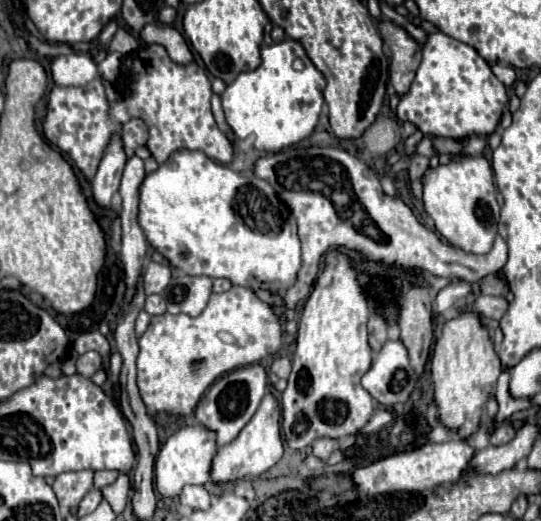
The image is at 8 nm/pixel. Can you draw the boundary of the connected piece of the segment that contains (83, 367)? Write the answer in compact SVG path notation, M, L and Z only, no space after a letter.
M87 351L77 357L77 373L91 379L101 367L103 367L103 357L97 351Z

